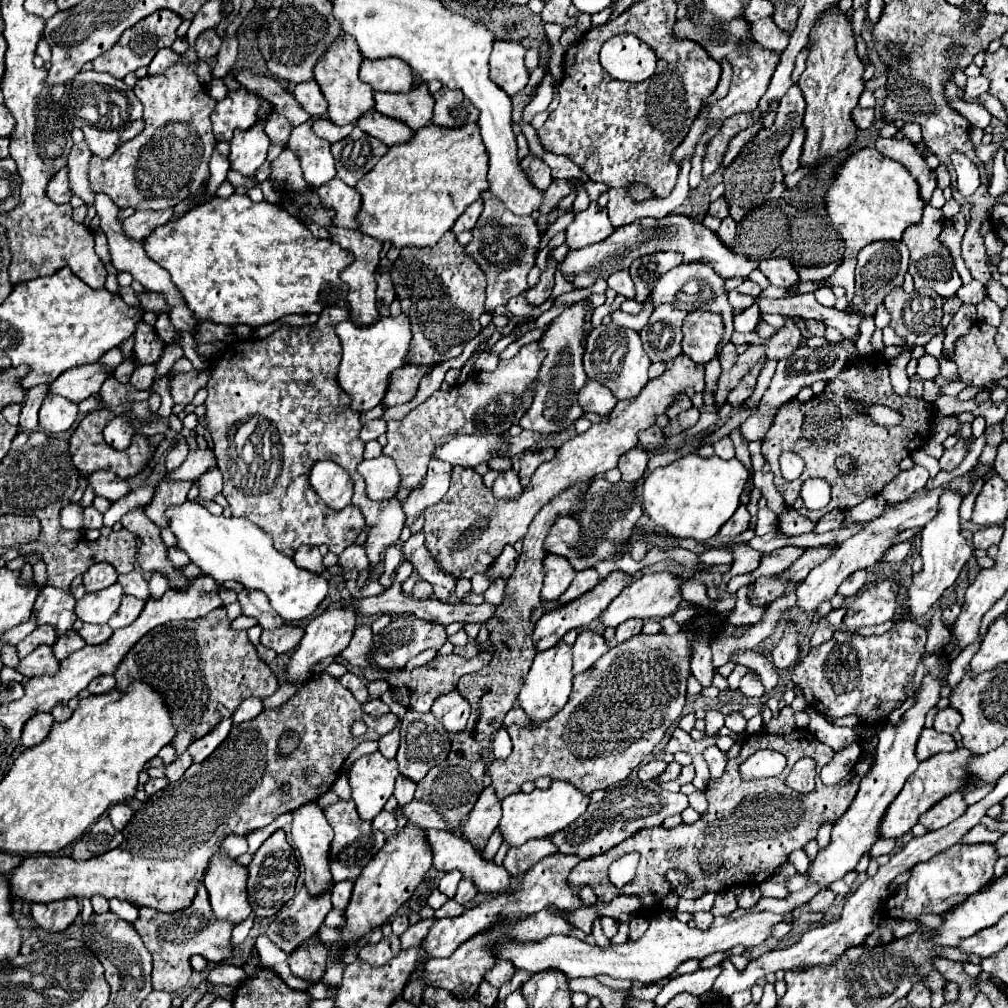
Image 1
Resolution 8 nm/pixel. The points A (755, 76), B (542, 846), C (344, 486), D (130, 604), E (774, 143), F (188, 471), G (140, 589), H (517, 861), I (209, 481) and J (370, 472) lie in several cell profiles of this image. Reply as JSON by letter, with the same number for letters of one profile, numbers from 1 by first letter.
{"A":1,"B":2,"C":3,"D":4,"E":5,"F":6,"G":7,"H":2,"I":8,"J":9}

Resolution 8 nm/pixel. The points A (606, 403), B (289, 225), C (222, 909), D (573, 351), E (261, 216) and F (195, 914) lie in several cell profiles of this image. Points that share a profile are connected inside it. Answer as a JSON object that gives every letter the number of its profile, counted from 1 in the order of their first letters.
{"A":1,"B":2,"C":3,"D":4,"E":2,"F":5}

